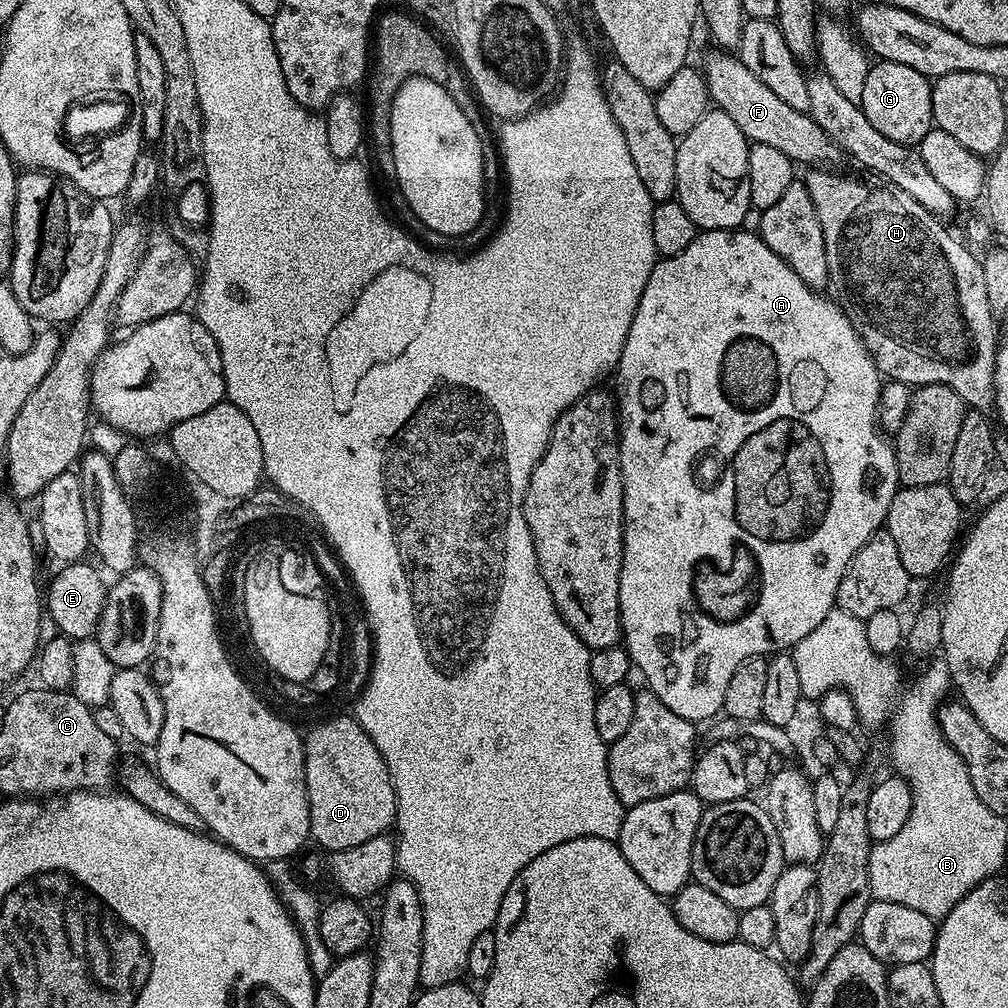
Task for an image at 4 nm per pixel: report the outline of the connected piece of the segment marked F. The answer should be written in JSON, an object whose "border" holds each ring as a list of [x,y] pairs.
{"border":[[[712,50],[702,63],[702,71],[711,103],[730,114],[738,130],[742,130],[744,137],[752,144],[775,146],[797,165],[824,166],[829,163],[827,160],[841,159],[841,150],[824,133],[822,126],[818,126],[818,122],[814,122],[807,112],[790,110],[790,106],[786,106],[786,102],[782,102],[782,98],[778,98],[766,82],[754,78],[754,74],[746,70],[739,55]]]}

